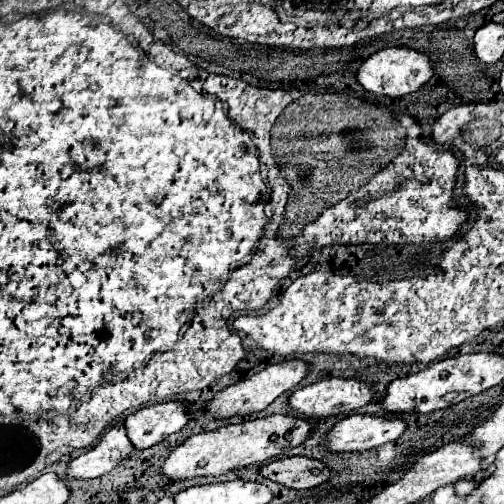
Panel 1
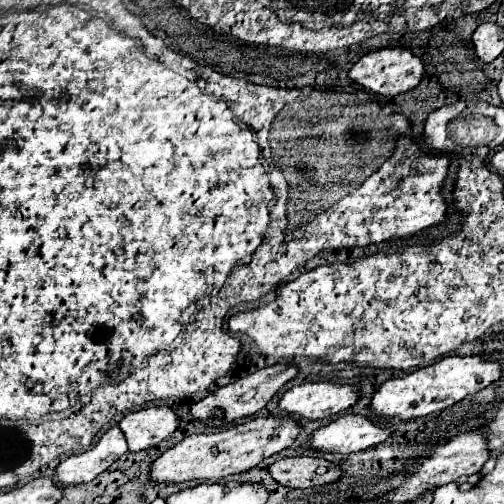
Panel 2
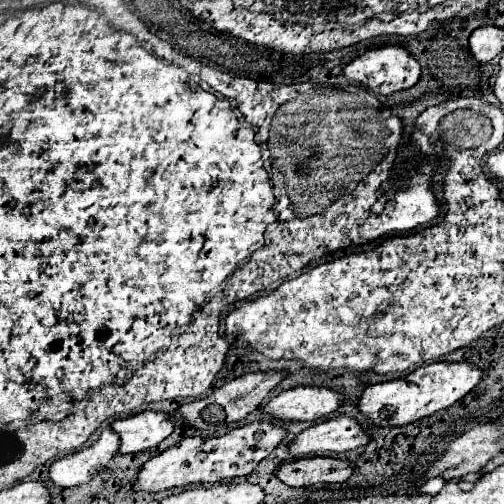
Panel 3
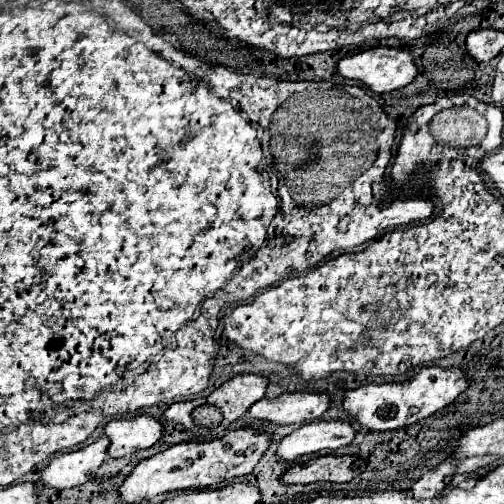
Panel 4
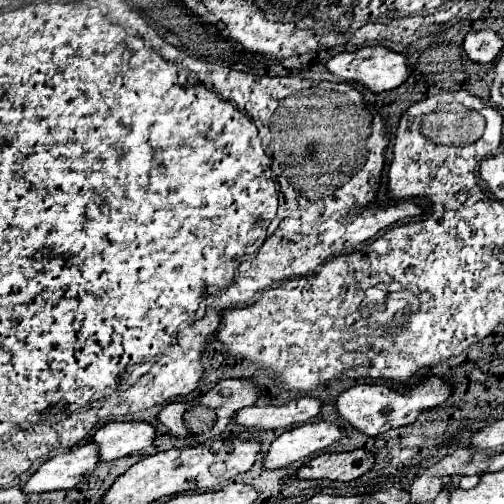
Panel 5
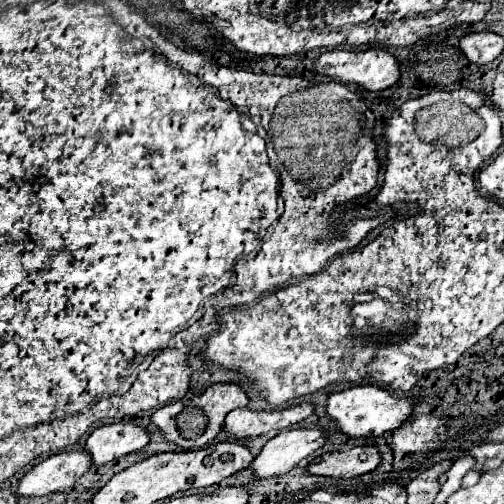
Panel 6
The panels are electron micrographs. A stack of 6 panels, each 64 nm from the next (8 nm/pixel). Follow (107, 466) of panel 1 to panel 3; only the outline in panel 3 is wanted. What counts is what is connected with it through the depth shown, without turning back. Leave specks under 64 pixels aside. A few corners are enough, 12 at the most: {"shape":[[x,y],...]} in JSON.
{"shape":[[106,428],[92,446],[56,460],[50,478],[64,488],[86,484],[118,454]]}

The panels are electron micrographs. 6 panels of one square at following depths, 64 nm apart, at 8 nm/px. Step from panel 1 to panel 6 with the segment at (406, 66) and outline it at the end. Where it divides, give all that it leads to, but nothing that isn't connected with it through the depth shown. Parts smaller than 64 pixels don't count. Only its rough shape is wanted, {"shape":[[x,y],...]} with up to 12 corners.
{"shape":[[384,48],[324,52],[314,70],[366,90],[400,80]]}

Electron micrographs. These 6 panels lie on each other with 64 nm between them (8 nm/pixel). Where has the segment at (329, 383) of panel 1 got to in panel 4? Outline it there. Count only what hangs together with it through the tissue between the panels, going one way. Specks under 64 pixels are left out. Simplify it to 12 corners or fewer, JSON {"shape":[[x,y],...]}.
{"shape":[[296,390],[262,398],[248,416],[304,424],[328,408],[328,394]]}

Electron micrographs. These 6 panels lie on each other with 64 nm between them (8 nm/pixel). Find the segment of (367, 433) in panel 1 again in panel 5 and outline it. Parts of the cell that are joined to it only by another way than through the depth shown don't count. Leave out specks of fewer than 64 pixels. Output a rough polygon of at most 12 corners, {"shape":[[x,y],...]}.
{"shape":[[334,422],[302,424],[272,442],[264,468],[288,466],[346,434]]}

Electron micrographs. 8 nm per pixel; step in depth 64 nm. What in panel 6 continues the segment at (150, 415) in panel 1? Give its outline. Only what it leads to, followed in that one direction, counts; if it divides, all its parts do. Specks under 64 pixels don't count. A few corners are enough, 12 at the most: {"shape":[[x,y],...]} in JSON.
{"shape":[[132,422],[96,428],[86,442],[102,466],[142,450],[150,436]]}

